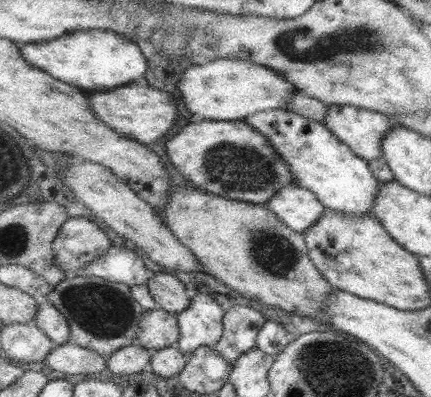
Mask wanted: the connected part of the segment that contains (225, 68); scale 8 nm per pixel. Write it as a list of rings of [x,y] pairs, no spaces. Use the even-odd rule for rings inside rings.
[[[233,58],[210,60],[185,69],[177,87],[190,113],[217,121],[244,120],[259,111],[287,108],[292,97],[299,93],[288,75],[254,61]]]

